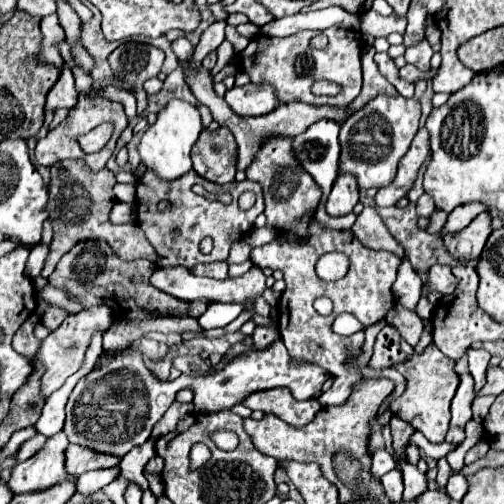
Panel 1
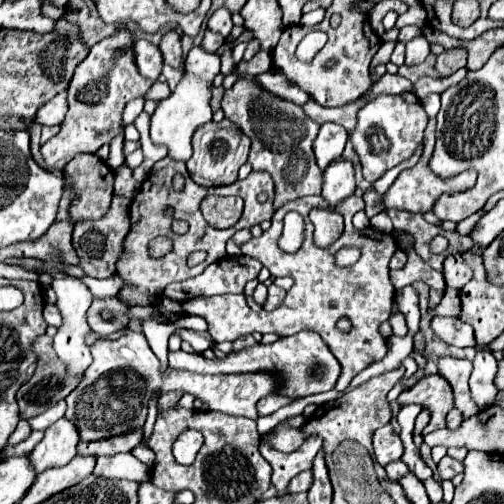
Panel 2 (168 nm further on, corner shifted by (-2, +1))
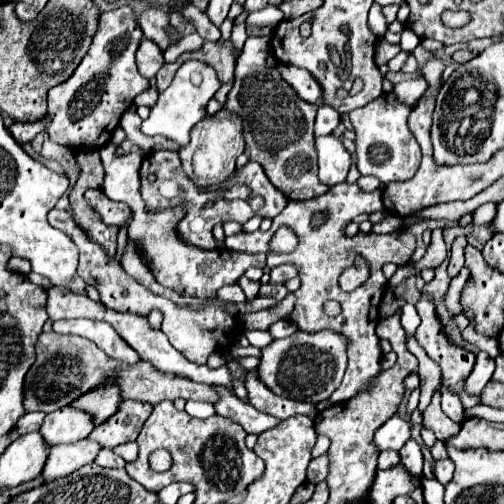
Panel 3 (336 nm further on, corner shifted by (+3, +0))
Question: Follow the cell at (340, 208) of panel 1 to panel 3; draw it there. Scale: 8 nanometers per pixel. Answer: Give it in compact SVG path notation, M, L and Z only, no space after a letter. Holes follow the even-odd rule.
M335 135L317 139L319 155L319 181L327 187L335 187L347 179L351 167L351 155Z

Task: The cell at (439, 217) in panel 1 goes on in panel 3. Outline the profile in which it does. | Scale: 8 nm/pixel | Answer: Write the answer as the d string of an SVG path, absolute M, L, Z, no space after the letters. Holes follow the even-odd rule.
M497 203L481 205L477 211L473 211L471 225L487 225L495 217L495 211L497 211Z

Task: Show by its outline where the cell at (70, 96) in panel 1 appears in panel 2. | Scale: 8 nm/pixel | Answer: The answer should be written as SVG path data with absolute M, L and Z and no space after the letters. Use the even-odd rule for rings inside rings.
M60 92L38 110L34 122L42 124L42 126L58 126L58 124L62 124L64 116L66 116L66 110L68 110L66 92Z

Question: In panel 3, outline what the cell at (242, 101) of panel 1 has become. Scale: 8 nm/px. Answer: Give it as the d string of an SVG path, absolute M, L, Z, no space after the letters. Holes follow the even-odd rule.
M279 63L277 69L279 69L281 77L295 89L295 93L303 101L317 103L321 99L321 87L317 87L317 81L307 71L301 71L297 67L289 67L289 65L283 65L283 63Z

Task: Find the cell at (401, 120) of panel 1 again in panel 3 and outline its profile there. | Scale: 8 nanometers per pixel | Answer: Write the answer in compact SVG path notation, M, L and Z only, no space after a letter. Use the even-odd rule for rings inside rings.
M381 93L365 107L353 109L349 119L355 129L355 155L357 155L357 169L361 175L373 175L383 183L391 181L405 181L411 179L421 163L421 147L411 133L407 119L411 107L399 101L393 93Z

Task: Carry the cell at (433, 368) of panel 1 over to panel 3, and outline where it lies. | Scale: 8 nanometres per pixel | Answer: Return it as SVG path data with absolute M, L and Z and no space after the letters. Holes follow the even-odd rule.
M437 389L433 393L431 405L423 413L423 427L431 429L439 441L443 441L449 435L455 435L461 427L461 423L453 423L443 411L441 411L441 391Z

